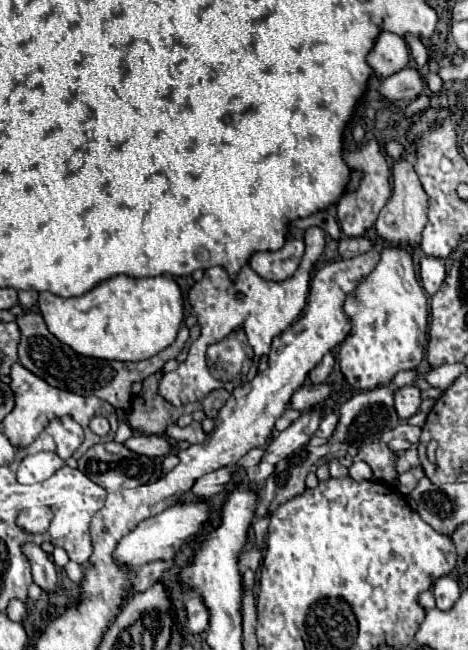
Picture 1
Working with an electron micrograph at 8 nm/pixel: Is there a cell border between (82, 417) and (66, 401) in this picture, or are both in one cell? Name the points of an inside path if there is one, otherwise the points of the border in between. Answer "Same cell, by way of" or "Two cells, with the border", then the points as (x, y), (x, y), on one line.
Same cell, by way of (79, 404)

